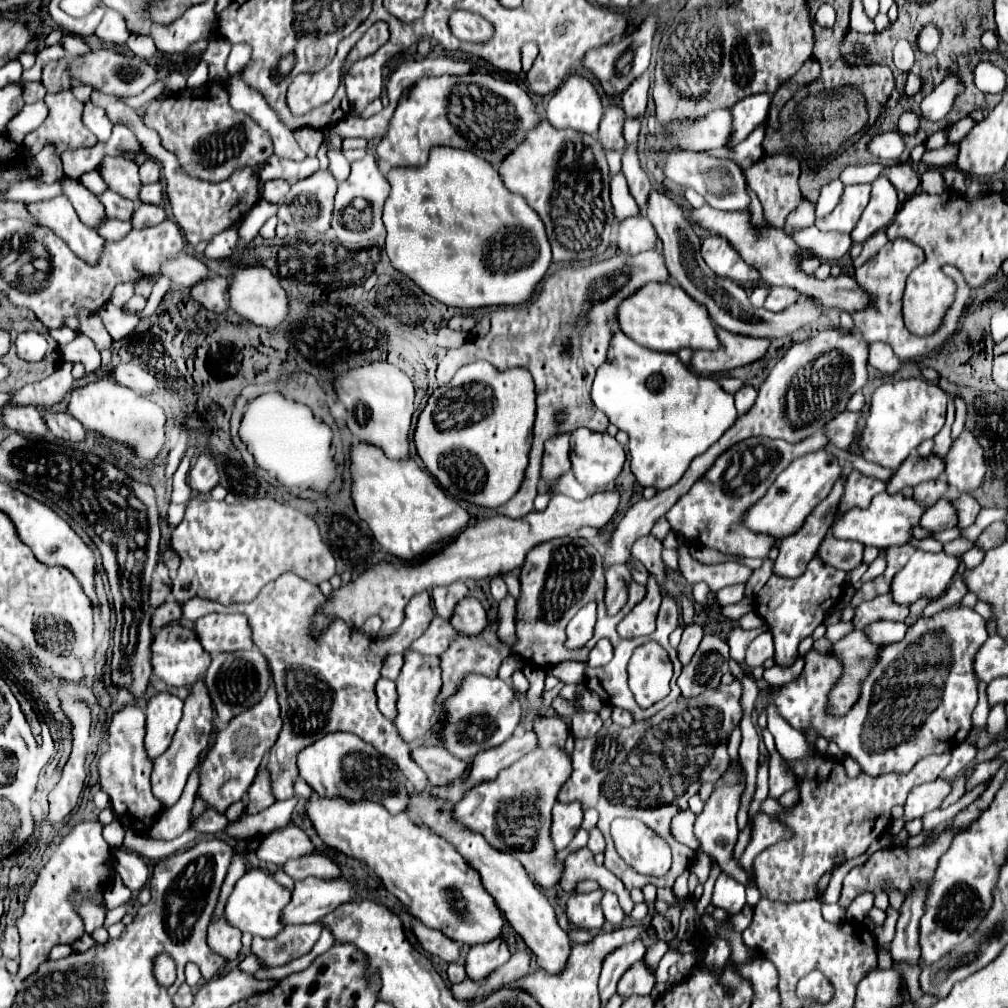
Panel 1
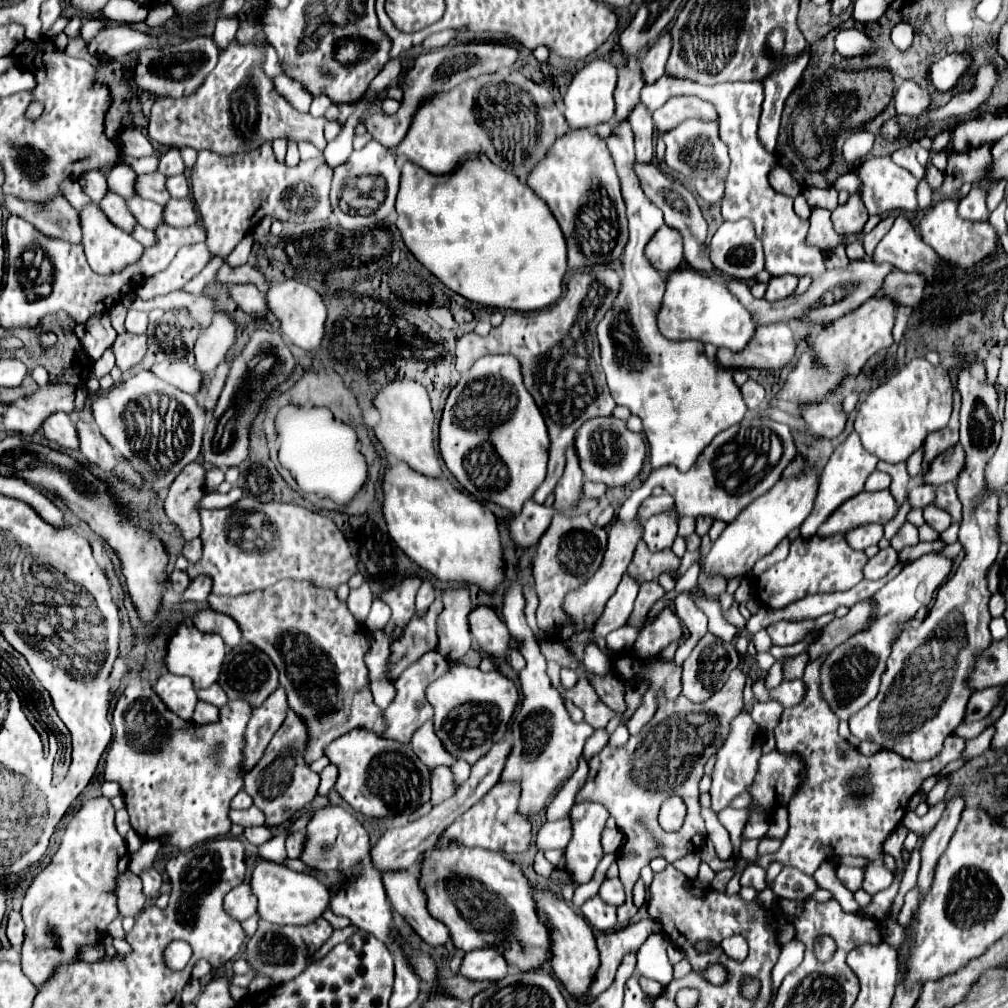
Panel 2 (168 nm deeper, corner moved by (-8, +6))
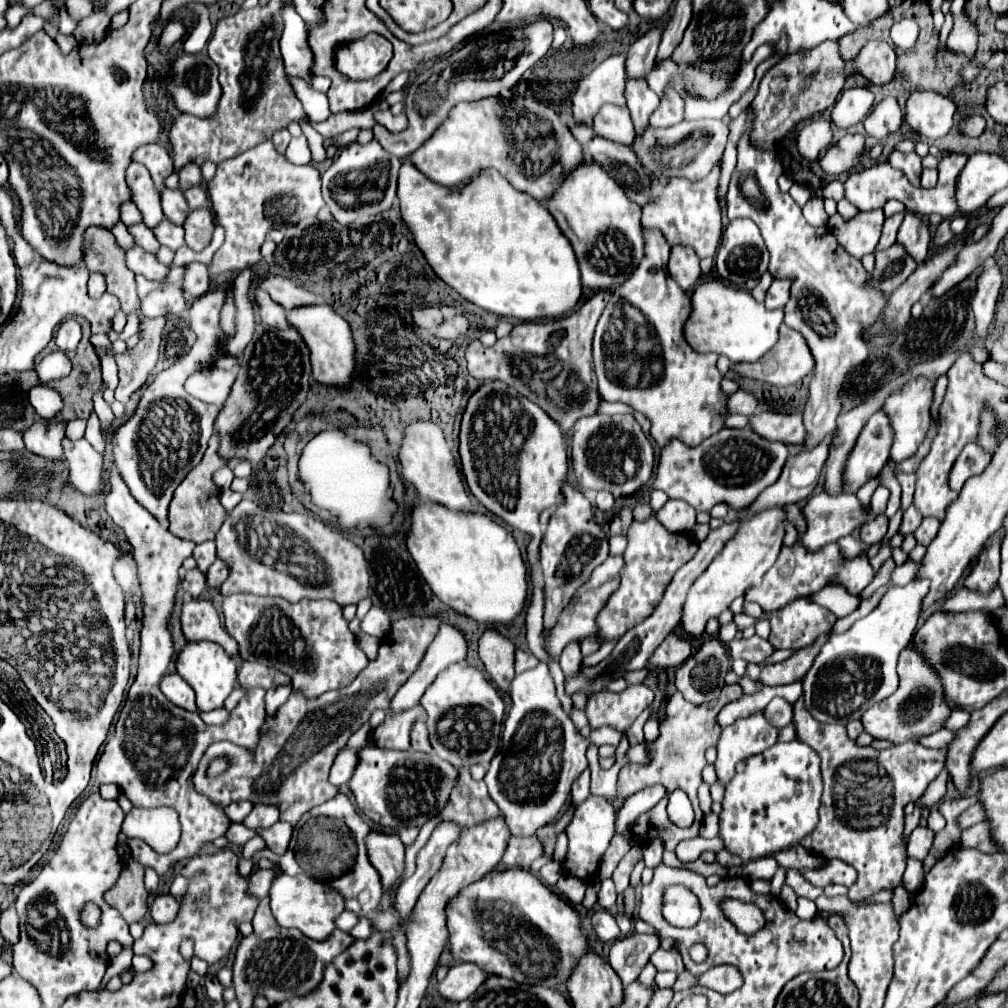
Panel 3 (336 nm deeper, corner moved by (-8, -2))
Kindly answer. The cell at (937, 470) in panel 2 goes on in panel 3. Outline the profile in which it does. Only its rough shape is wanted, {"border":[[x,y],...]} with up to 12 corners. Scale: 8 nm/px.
{"border":[[977,443],[965,445],[949,475],[961,491],[969,477],[981,475],[993,453]]}

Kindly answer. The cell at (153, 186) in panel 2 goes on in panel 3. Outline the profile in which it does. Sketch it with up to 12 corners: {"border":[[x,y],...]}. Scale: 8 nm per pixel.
{"border":[[183,191],[161,193],[163,213],[171,223],[183,225],[189,205]]}

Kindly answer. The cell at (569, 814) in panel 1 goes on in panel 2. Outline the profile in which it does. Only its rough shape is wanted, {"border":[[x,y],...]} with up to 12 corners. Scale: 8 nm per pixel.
{"border":[[563,819],[543,823],[535,845],[541,851],[565,849],[573,823]]}

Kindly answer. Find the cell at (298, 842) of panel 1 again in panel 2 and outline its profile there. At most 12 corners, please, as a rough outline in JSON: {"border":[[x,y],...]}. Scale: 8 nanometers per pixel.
{"border":[[247,827],[245,837],[251,845],[261,847],[273,839],[269,827]]}

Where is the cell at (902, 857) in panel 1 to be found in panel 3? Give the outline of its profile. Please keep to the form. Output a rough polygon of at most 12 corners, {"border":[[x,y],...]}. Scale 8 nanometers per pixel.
{"border":[[825,859],[821,867],[799,869],[815,887],[841,883],[851,887],[857,871],[841,859]]}

